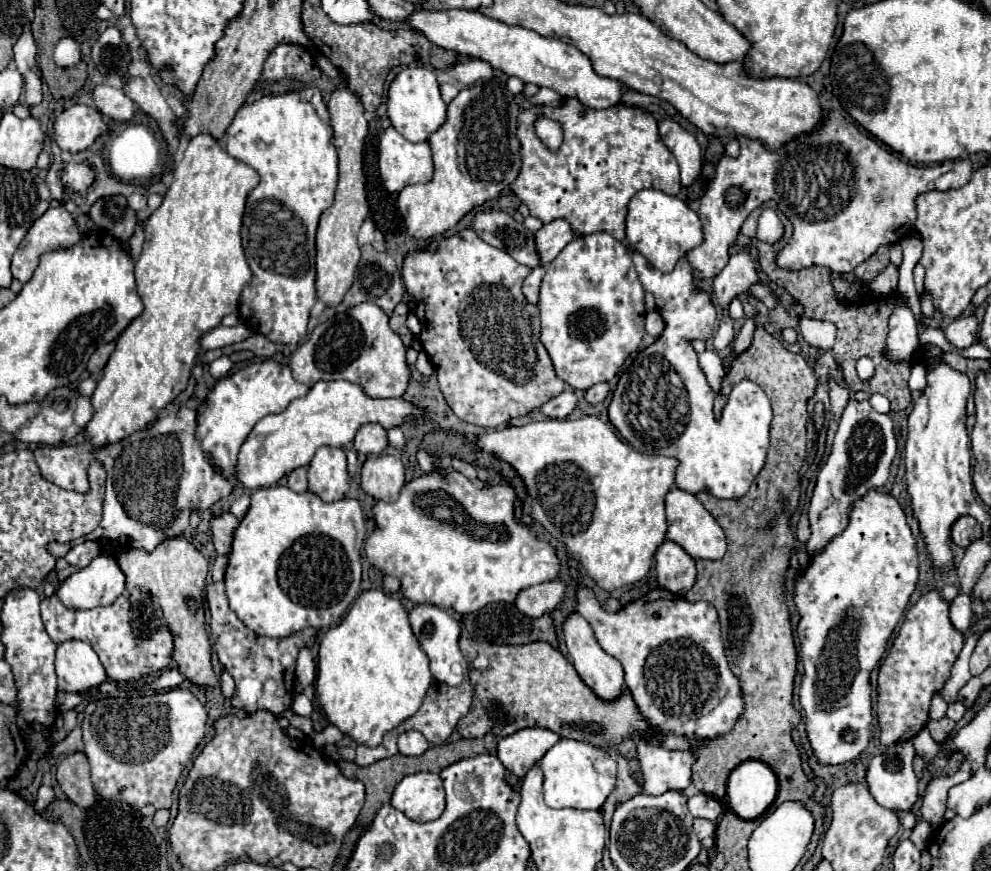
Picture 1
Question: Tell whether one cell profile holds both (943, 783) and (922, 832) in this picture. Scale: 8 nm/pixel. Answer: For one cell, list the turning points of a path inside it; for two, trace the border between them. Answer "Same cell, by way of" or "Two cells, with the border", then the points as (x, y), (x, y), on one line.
Two cells, with the border (919, 817), (924, 818), (926, 821), (929, 821), (933, 825), (934, 829)

